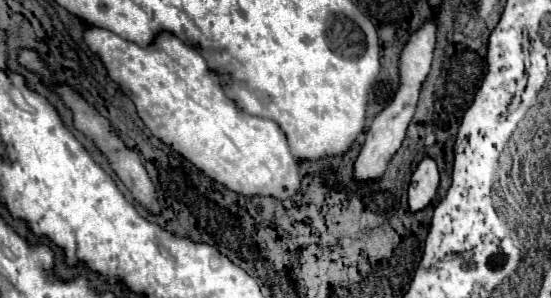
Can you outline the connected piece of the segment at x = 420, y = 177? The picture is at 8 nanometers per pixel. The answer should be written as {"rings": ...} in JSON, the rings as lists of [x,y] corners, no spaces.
{"rings":[[[424,158],[412,174],[410,188],[408,188],[408,202],[412,212],[424,210],[436,196],[440,186],[440,174],[436,162],[432,158]]]}

